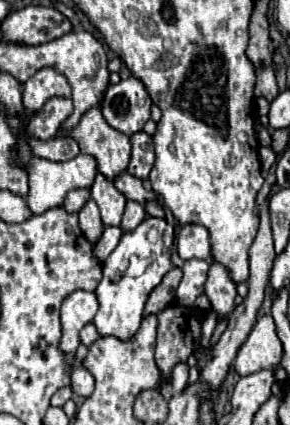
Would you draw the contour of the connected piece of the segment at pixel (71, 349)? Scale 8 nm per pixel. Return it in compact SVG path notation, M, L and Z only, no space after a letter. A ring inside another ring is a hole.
M87 291L71 293L61 305L61 325L63 325L61 349L65 351L69 365L75 365L75 349L79 345L79 331L83 329L83 325L93 321L97 307L99 307L97 295Z

